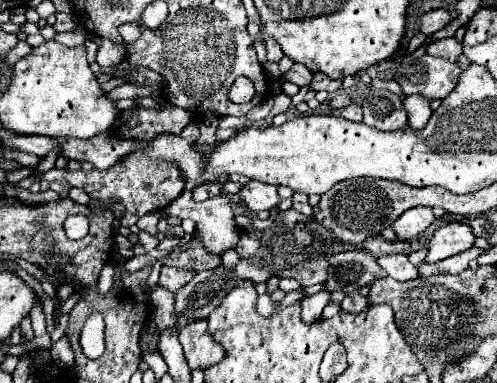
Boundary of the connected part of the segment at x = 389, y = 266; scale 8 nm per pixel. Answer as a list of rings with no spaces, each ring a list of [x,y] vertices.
[[[404,253],[382,255],[378,257],[378,265],[396,281],[408,281],[418,277],[418,267],[412,265]]]

